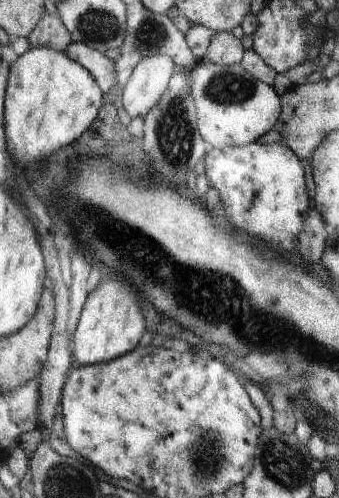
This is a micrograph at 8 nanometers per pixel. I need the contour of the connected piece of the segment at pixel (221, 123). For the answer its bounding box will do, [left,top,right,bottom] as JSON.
[190,60,281,148]

